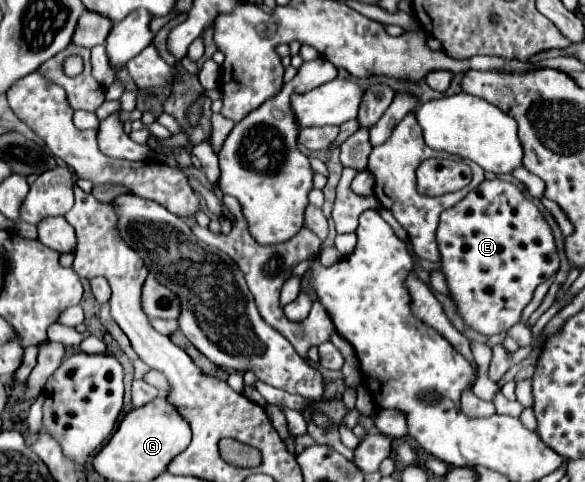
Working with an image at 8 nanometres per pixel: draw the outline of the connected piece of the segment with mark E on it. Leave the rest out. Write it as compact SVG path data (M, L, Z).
M485 179L484 183L472 189L459 203L446 209L440 215L436 239L440 249L444 251L442 269L452 297L458 305L458 313L472 329L484 335L496 335L516 325L524 307L532 301L536 287L554 277L560 269L560 255L556 251L556 241L548 221L514 183L501 179Z

